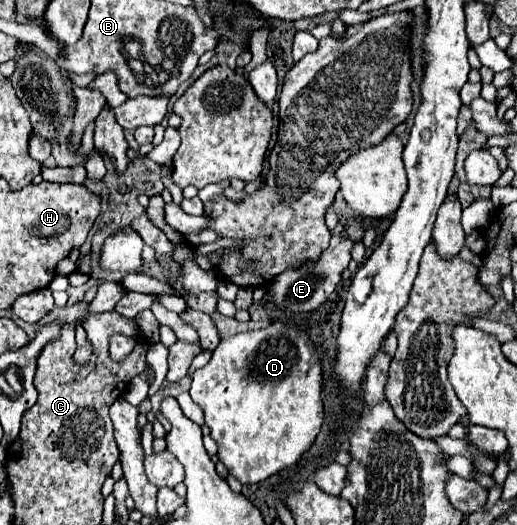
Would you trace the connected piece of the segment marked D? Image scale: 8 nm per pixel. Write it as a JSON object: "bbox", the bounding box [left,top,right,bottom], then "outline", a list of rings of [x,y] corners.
{"bbox":[190,321,324,485],"outline":[[[276,321],[266,329],[244,331],[230,339],[222,339],[214,349],[208,365],[194,371],[190,397],[204,411],[204,423],[210,427],[210,435],[218,443],[218,459],[242,485],[260,483],[280,469],[296,463],[302,453],[310,449],[320,431],[324,417],[324,407],[320,399],[320,357],[318,353],[308,355],[308,351],[316,349],[312,349],[312,341],[306,333]]]}

